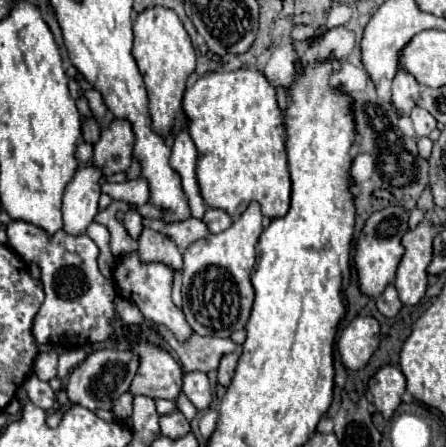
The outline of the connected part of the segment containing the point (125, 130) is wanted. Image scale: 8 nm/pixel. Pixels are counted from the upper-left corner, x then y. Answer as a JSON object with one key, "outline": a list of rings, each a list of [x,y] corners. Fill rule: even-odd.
{"outline":[[[112,119],[112,123],[102,129],[100,141],[94,145],[94,165],[100,167],[102,175],[126,171],[132,161],[132,149],[134,131],[130,121]]]}

